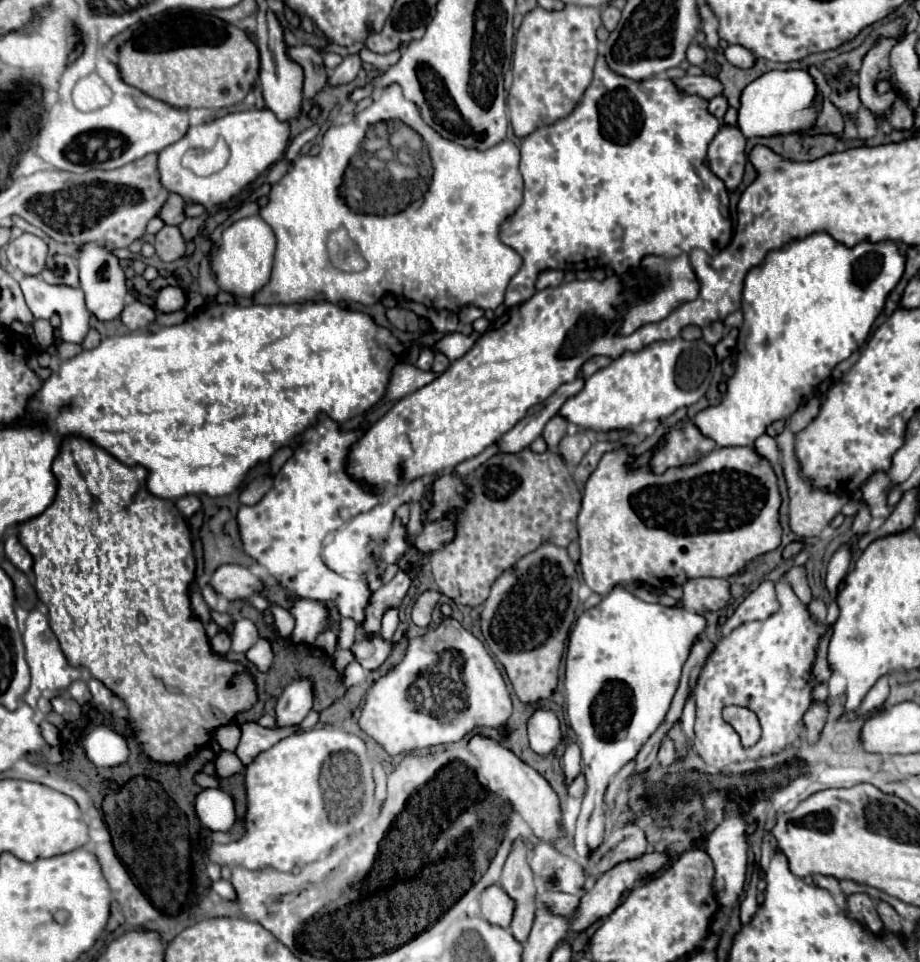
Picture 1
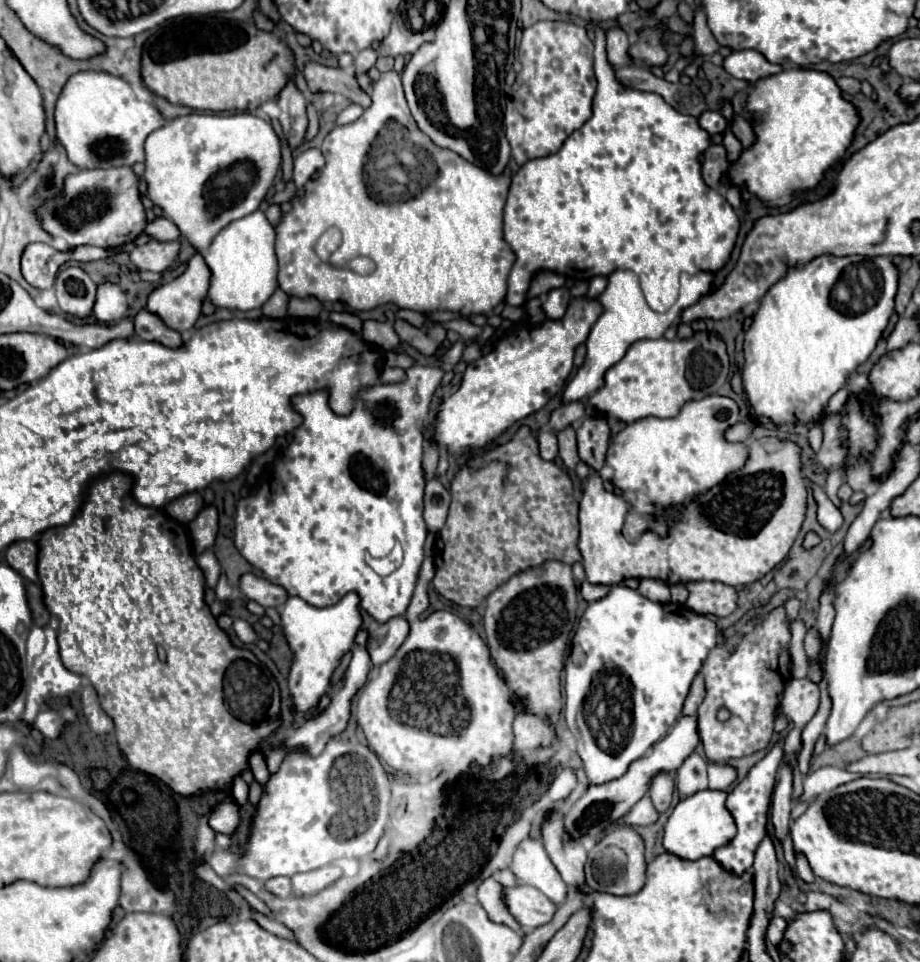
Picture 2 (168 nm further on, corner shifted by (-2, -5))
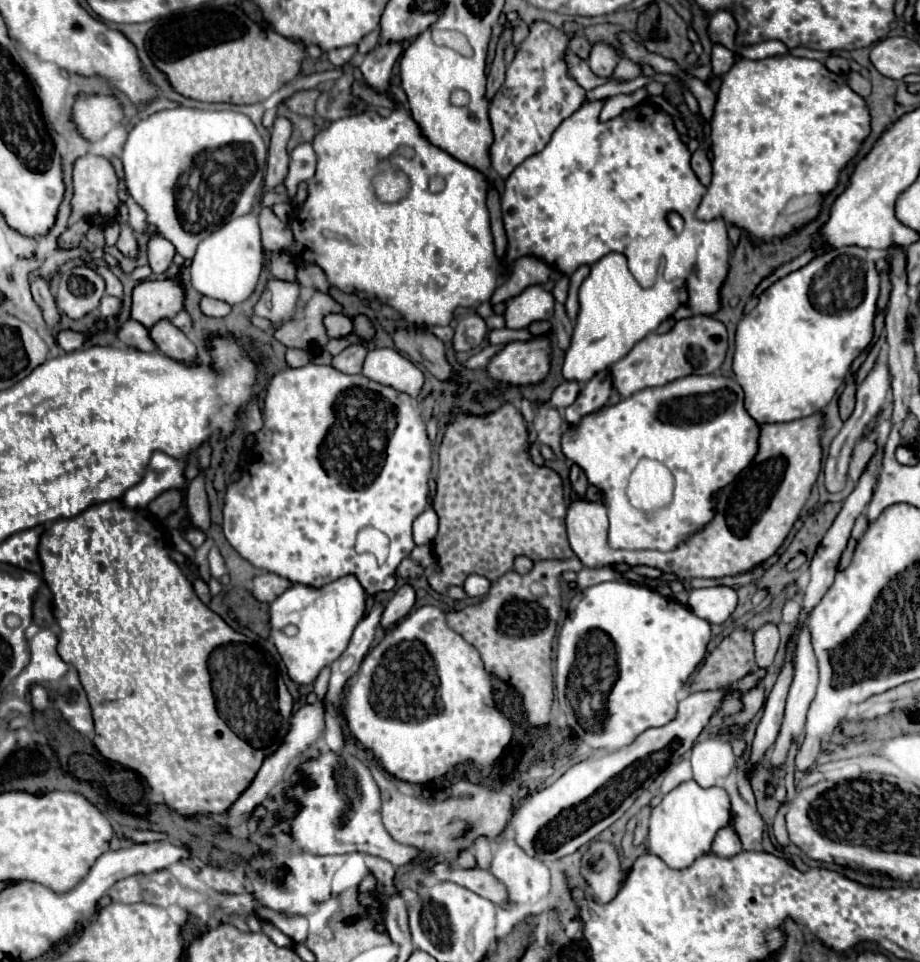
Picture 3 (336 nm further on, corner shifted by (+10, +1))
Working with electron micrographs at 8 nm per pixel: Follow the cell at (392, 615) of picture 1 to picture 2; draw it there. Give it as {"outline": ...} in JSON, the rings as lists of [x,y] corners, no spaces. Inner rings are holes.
{"outline":[[[413,366],[407,370],[407,380],[401,384],[373,384],[373,386],[365,386],[357,392],[355,398],[355,406],[349,414],[341,416],[335,414],[329,406],[329,392],[327,390],[317,390],[317,392],[309,392],[309,394],[297,394],[291,398],[291,404],[295,408],[295,412],[301,414],[303,422],[301,426],[297,426],[293,430],[293,440],[291,444],[283,450],[285,456],[279,460],[279,464],[273,466],[273,482],[259,488],[259,492],[245,496],[237,502],[237,514],[235,514],[235,546],[237,550],[243,554],[243,558],[253,564],[255,568],[259,568],[267,580],[271,580],[273,584],[279,584],[287,590],[289,596],[299,596],[305,602],[313,604],[313,606],[333,606],[337,604],[347,592],[357,592],[361,596],[361,608],[367,610],[377,622],[387,622],[393,616],[401,616],[405,614],[415,584],[417,584],[417,576],[419,576],[419,568],[423,564],[423,546],[425,546],[425,536],[427,536],[427,526],[423,520],[423,494],[425,494],[425,470],[423,470],[423,440],[425,440],[425,428],[427,428],[427,418],[431,412],[431,398],[435,394],[435,390],[439,388],[443,378],[443,370],[441,368],[427,368],[427,366]],[[395,540],[399,540],[399,544],[405,550],[405,560],[403,564],[389,576],[379,576],[375,574],[367,562],[365,562],[365,552],[371,552],[371,556],[385,556],[391,552],[391,548],[395,546]]]}

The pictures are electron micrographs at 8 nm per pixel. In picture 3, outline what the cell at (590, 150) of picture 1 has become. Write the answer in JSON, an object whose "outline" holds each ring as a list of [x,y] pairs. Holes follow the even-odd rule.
{"outline":[[[587,100],[583,102],[583,106],[571,114],[567,120],[561,122],[561,126],[553,132],[551,136],[551,142],[537,154],[529,156],[525,162],[521,162],[507,178],[505,182],[505,190],[503,190],[503,196],[501,196],[501,212],[503,212],[503,222],[505,222],[505,232],[507,232],[507,252],[505,252],[505,258],[501,260],[501,276],[507,278],[511,274],[511,264],[521,258],[521,256],[537,256],[541,258],[543,262],[547,262],[549,266],[553,268],[559,268],[563,274],[571,276],[579,266],[583,264],[593,264],[597,262],[601,256],[608,254],[608,252],[619,252],[627,258],[627,264],[629,264],[629,270],[633,274],[633,278],[643,286],[643,288],[651,288],[655,284],[655,278],[657,278],[657,270],[659,270],[659,264],[661,264],[661,258],[665,257],[667,260],[667,266],[665,266],[665,278],[667,280],[675,280],[675,278],[685,278],[687,280],[687,292],[689,292],[689,300],[687,300],[687,306],[681,306],[685,312],[683,316],[695,316],[695,314],[713,314],[719,310],[719,288],[727,276],[727,270],[729,270],[729,238],[727,238],[727,224],[725,220],[721,218],[715,218],[711,222],[703,222],[703,220],[697,220],[695,218],[695,210],[701,202],[701,196],[705,194],[705,186],[695,178],[691,166],[689,166],[689,158],[691,158],[691,152],[687,150],[687,146],[679,140],[679,132],[675,128],[675,122],[669,114],[661,112],[661,110],[655,110],[653,106],[649,104],[637,104],[629,110],[625,110],[621,116],[609,120],[609,122],[601,122],[599,120],[599,112],[603,108],[605,100]],[[671,212],[677,212],[683,216],[685,220],[685,230],[681,234],[675,234],[675,230],[669,226],[667,222],[667,216]]]}

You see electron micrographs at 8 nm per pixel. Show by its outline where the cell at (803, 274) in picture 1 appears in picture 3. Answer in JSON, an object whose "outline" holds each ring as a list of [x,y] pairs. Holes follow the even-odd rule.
{"outline":[[[859,246],[819,254],[807,266],[777,280],[759,296],[757,306],[737,324],[733,356],[733,372],[745,394],[745,410],[759,426],[807,418],[829,404],[853,360],[873,338],[877,296],[879,272],[875,262],[867,258],[867,250]]]}

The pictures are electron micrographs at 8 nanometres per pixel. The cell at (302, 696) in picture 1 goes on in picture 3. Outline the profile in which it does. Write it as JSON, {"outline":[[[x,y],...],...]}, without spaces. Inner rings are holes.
{"outline":[[[343,576],[331,584],[325,584],[321,590],[315,590],[315,588],[309,588],[303,584],[293,584],[275,602],[271,602],[271,606],[269,606],[271,638],[277,646],[279,656],[283,658],[283,662],[287,666],[289,678],[295,684],[313,684],[317,674],[321,672],[321,668],[329,666],[343,654],[343,650],[347,648],[349,638],[353,634],[353,628],[363,618],[363,612],[365,612],[365,590],[361,588],[361,584],[355,576]],[[289,626],[295,626],[295,632],[289,632]]]}

